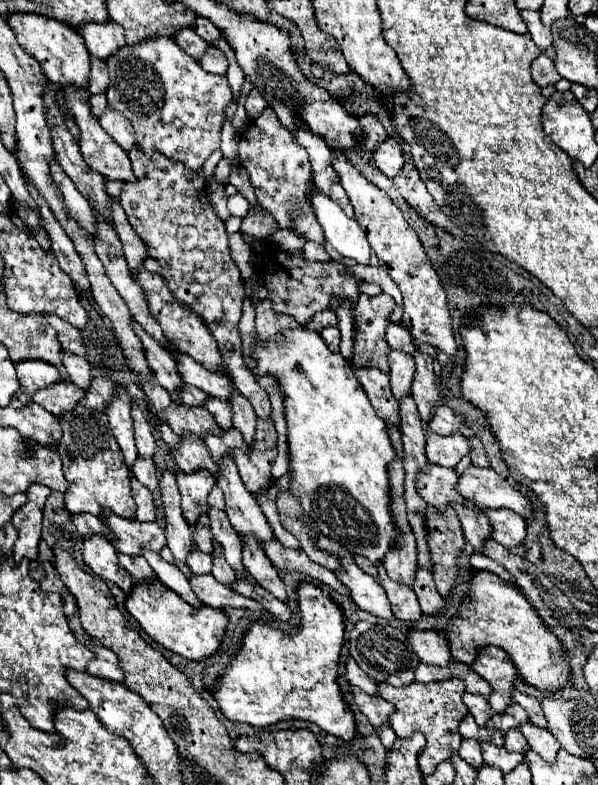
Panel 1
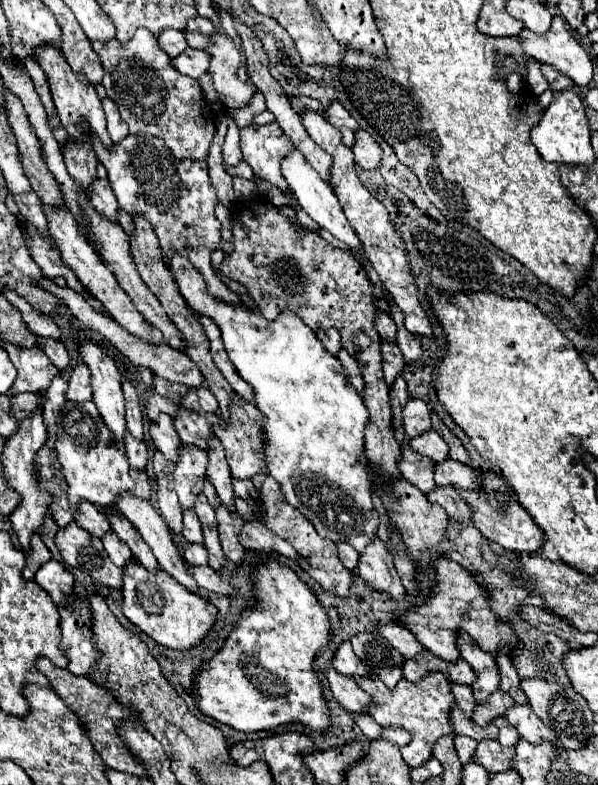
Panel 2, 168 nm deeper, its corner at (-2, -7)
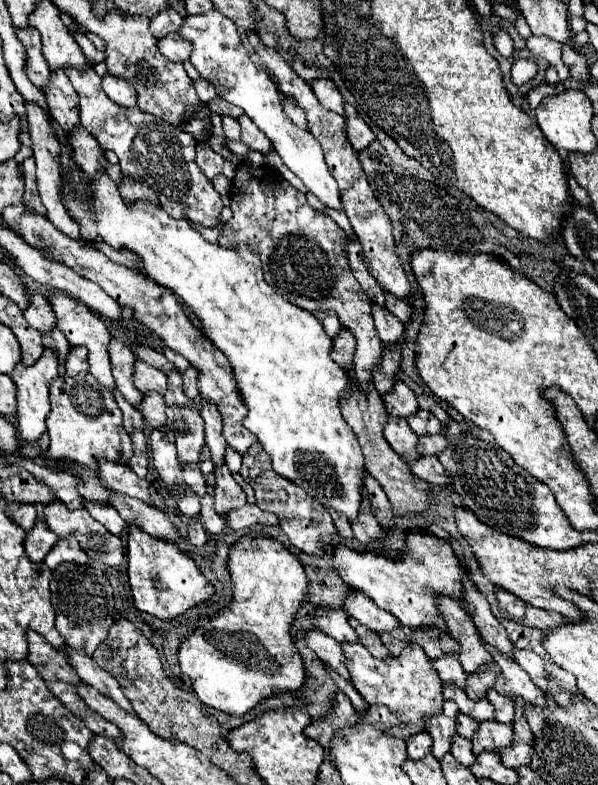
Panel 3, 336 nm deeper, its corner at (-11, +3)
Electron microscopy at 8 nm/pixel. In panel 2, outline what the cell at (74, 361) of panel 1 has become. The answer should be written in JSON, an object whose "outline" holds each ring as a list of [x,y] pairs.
{"outline":[[[46,338],[46,340],[40,340],[40,346],[42,346],[44,354],[52,360],[52,364],[58,366],[60,372],[72,368],[70,366],[70,356],[68,356],[68,352],[66,352],[66,348],[64,348],[62,342],[56,342],[52,338]]]}

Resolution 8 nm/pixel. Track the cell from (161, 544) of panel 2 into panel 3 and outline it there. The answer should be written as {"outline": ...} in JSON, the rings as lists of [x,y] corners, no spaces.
{"outline":[[[99,460],[97,464],[99,464],[97,478],[103,486],[151,504],[149,482],[145,478],[139,478],[127,464],[113,464],[109,460]]]}

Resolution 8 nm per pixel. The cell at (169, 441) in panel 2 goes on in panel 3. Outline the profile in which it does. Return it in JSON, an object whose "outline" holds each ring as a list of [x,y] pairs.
{"outline":[[[149,392],[149,396],[143,394],[139,412],[141,412],[147,426],[161,428],[161,426],[165,426],[165,408],[167,406],[163,402],[163,396],[157,394],[157,392]]]}

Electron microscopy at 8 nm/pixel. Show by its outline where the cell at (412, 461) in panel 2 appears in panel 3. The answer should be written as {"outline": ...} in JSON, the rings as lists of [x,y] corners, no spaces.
{"outline":[[[387,416],[387,424],[383,428],[383,436],[389,442],[389,446],[405,460],[411,462],[415,458],[419,458],[419,452],[415,450],[417,444],[417,434],[409,428],[405,418],[395,418],[395,416]]]}

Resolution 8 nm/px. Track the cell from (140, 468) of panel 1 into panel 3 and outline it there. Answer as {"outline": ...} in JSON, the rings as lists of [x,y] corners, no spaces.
{"outline":[[[117,388],[113,390],[113,394],[115,394],[115,400],[117,400],[117,404],[119,404],[121,412],[123,412],[123,426],[125,426],[125,430],[127,430],[127,432],[141,430],[141,428],[143,428],[143,418],[141,418],[141,414],[137,412],[137,408],[133,408],[133,406],[121,396],[121,392],[117,392]]]}

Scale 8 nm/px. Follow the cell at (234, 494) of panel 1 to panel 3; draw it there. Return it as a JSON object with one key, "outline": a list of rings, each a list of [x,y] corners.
{"outline":[[[201,398],[201,416],[205,420],[205,442],[211,450],[211,460],[215,466],[223,462],[225,456],[225,438],[223,438],[223,424],[221,424],[221,414],[217,406],[211,400]]]}

